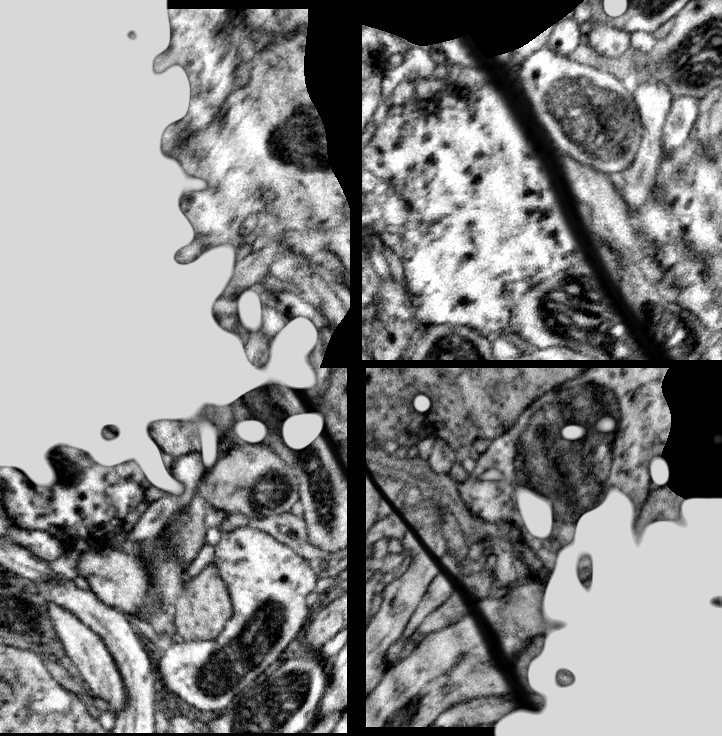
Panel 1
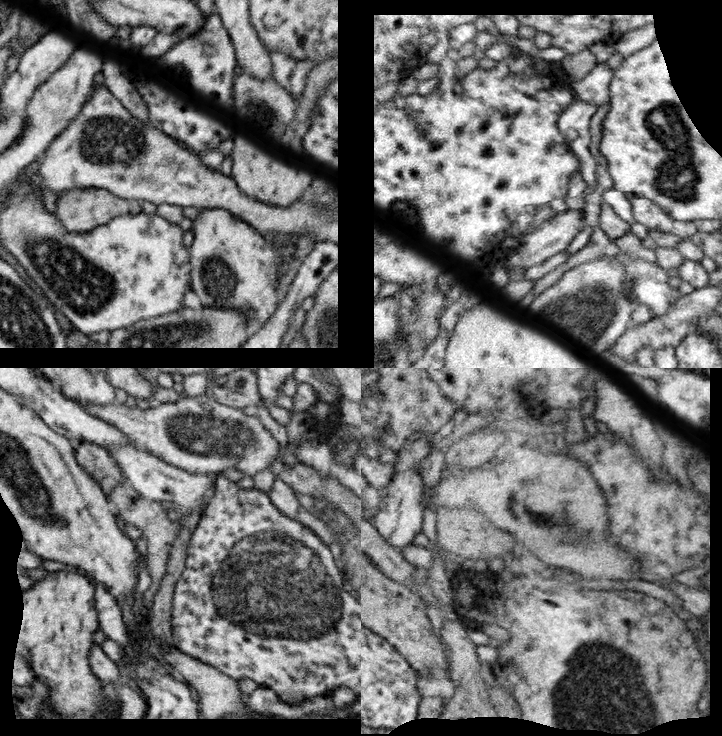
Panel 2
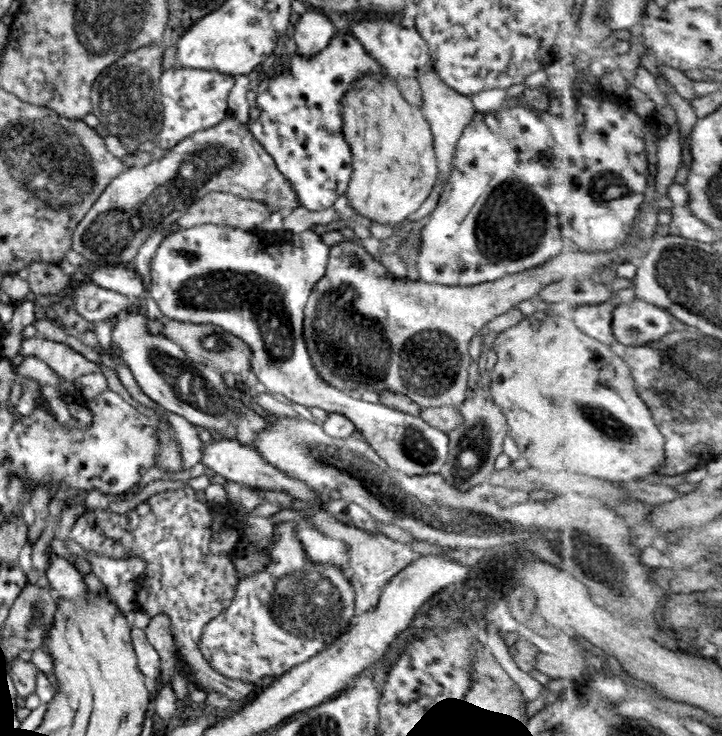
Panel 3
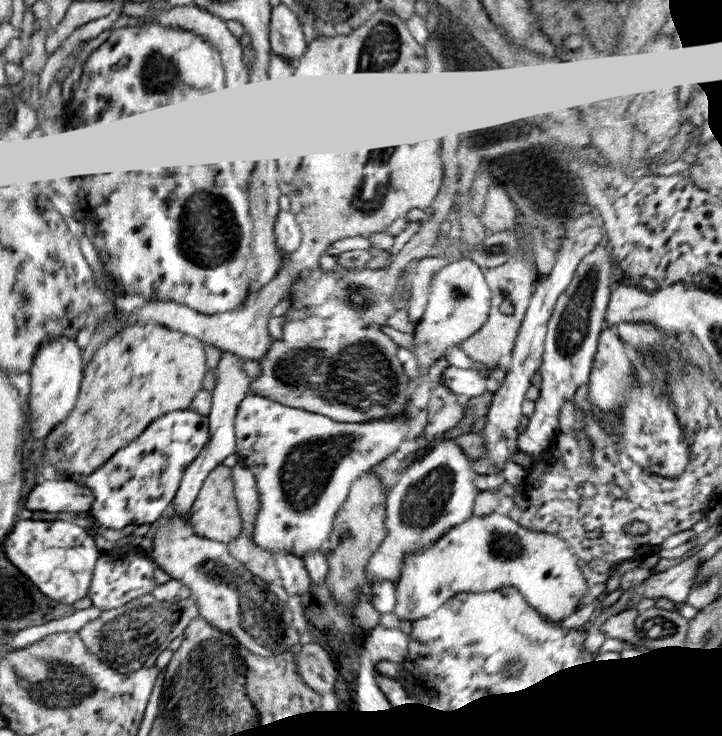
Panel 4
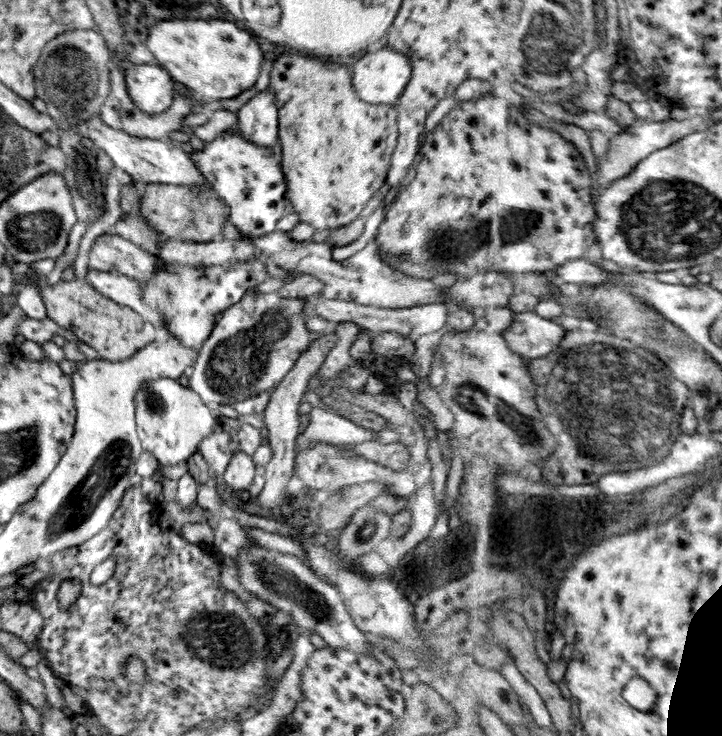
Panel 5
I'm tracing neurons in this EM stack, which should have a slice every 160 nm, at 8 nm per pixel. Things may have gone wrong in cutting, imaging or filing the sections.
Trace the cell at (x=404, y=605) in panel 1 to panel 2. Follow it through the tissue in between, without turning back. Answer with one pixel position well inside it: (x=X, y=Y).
(x=196, y=433)

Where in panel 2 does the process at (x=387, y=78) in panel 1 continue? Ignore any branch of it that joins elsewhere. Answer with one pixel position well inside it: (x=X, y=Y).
(x=595, y=88)

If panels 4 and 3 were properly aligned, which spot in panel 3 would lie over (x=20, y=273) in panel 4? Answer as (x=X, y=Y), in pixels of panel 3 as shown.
(x=502, y=32)

